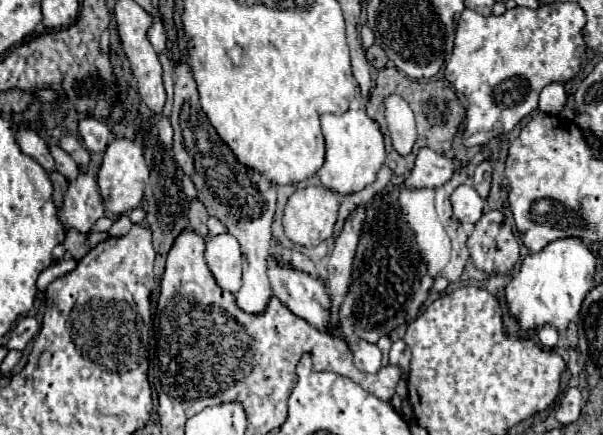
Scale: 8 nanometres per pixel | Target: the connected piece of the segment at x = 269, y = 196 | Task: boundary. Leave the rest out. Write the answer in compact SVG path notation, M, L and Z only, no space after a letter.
M189 64L175 66L175 102L171 112L171 126L173 126L173 156L179 168L193 180L197 188L197 198L209 210L211 216L217 216L241 244L243 254L243 284L235 294L235 302L241 310L249 314L263 314L265 306L271 298L271 288L267 280L267 256L271 250L271 220L275 214L275 198L277 186L269 184L267 180L243 166L229 146L219 138L211 122L207 120L205 112L199 104L199 94L195 88L195 80L191 76Z

